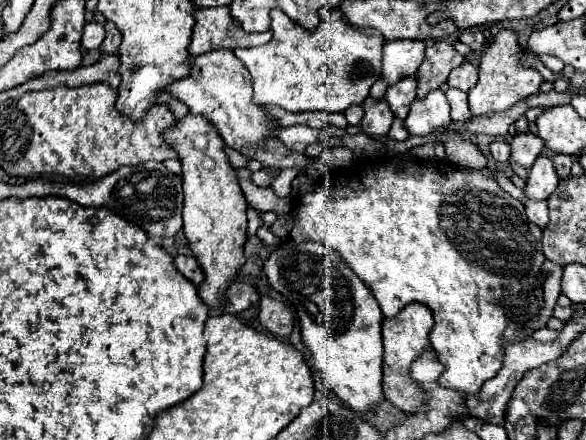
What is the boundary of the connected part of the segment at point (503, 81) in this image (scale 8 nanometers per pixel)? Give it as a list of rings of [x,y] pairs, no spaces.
[[[502,30],[494,38],[494,42],[488,46],[488,50],[480,58],[478,84],[468,92],[472,116],[484,116],[484,114],[490,114],[490,112],[508,110],[516,102],[528,98],[530,94],[538,94],[540,92],[540,84],[544,82],[544,78],[536,70],[520,66],[520,62],[518,62],[520,54],[522,54],[522,50],[518,46],[518,40],[516,40],[514,32]]]

